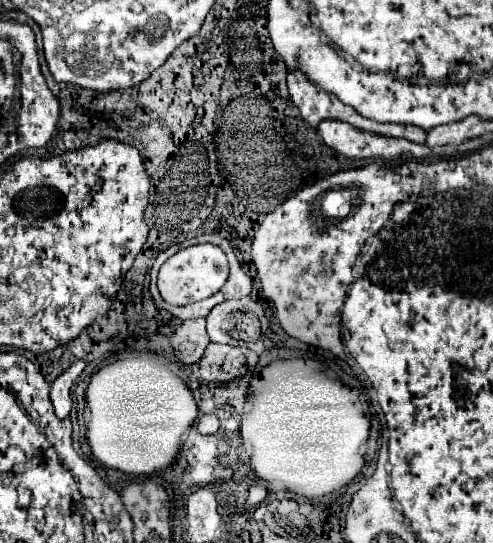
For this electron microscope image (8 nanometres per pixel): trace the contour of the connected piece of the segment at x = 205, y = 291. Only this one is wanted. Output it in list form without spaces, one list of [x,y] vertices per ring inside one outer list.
[[[211,243],[203,245],[191,245],[181,251],[177,251],[173,257],[169,257],[161,269],[159,269],[159,291],[161,297],[169,305],[187,305],[201,301],[205,297],[215,295],[225,284],[228,277],[228,268],[224,264],[224,252],[221,247],[215,247]]]

